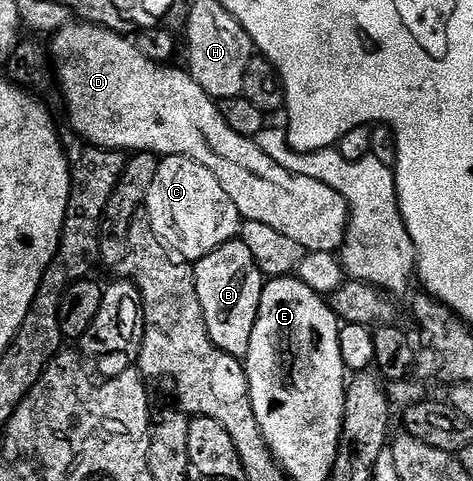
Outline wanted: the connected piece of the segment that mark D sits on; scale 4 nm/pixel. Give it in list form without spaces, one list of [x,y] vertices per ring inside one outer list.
[[[91,21],[79,22],[69,22],[68,26],[51,36],[50,59],[56,62],[60,70],[60,87],[64,90],[71,130],[80,138],[95,147],[107,147],[114,151],[151,151],[160,157],[184,155],[187,159],[198,161],[198,165],[210,169],[210,173],[218,177],[222,189],[226,189],[230,201],[234,201],[238,213],[245,220],[262,221],[262,225],[270,225],[270,229],[286,233],[286,237],[298,241],[305,252],[339,252],[350,222],[348,202],[330,189],[330,185],[282,169],[282,165],[275,163],[255,141],[230,129],[217,100],[210,98],[187,70],[180,68],[179,71],[176,67],[168,67],[172,65],[161,65],[157,60],[146,57],[139,46],[133,40],[131,43],[121,32],[109,31]]]

